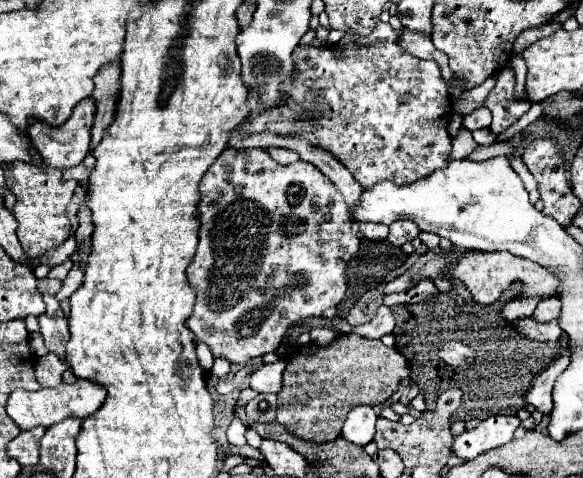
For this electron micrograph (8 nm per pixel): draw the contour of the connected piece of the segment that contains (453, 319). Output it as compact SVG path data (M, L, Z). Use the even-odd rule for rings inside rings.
M454 282L452 286L452 294L440 294L434 302L422 302L414 306L392 306L392 314L396 318L396 328L392 334L396 338L396 348L406 356L410 364L410 378L420 386L428 410L436 408L434 400L438 400L442 392L450 388L462 390L462 404L456 414L452 414L452 422L468 422L472 418L484 420L492 414L516 414L524 408L526 394L536 374L548 368L550 362L558 356L560 342L540 344L526 340L518 330L514 330L512 322L500 318L502 304L512 300L514 292L506 292L500 302L484 308L472 300L468 290L460 282ZM454 294L464 296L466 304L462 308L454 304ZM442 340L460 340L468 344L478 354L478 360L474 360L468 370L442 370L442 348L438 348Z

